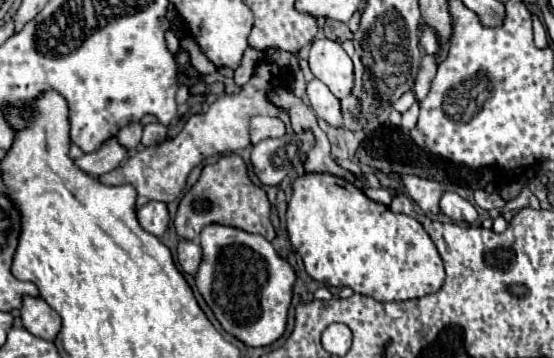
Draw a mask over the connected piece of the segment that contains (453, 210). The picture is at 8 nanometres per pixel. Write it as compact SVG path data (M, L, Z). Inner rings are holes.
M445 192L441 198L441 210L445 216L449 216L457 224L473 224L477 222L477 210L471 202L461 198L455 192Z

